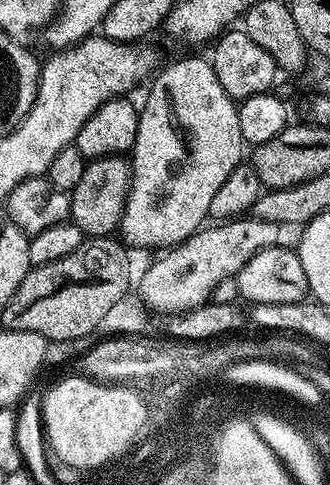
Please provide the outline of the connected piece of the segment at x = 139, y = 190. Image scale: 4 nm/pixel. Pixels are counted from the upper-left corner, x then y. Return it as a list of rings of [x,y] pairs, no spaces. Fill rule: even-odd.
[[[206,58],[179,59],[161,71],[150,80],[147,100],[141,103],[139,112],[137,141],[129,152],[131,187],[127,190],[127,204],[117,231],[123,234],[122,242],[131,249],[170,249],[195,234],[208,222],[209,201],[213,201],[217,189],[221,189],[229,173],[240,167],[245,159],[241,124],[237,121],[239,108],[236,100],[221,89],[221,81],[217,81],[217,73],[210,62]]]

